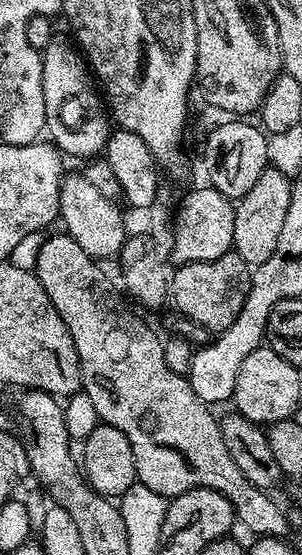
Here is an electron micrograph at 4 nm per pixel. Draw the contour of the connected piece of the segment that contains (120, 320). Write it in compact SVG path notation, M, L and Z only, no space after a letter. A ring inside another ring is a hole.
M67 234L48 236L44 245L38 250L38 262L34 269L37 278L42 282L42 290L54 302L54 310L66 322L66 330L74 338L74 350L78 350L80 363L80 383L82 391L94 402L97 417L103 423L114 426L126 434L126 442L130 442L130 450L134 450L134 466L136 479L146 485L154 494L171 498L178 494L186 494L186 490L209 488L218 490L232 503L235 519L240 520L260 536L283 537L284 516L276 509L265 489L254 486L254 482L246 482L246 474L234 466L234 458L230 458L230 450L226 450L226 442L222 442L222 430L215 412L209 405L194 394L187 376L174 374L164 361L164 340L156 337L156 332L140 316L135 316L124 305L122 297L116 293L117 285L108 281L108 276L99 268L97 261L74 238Z

